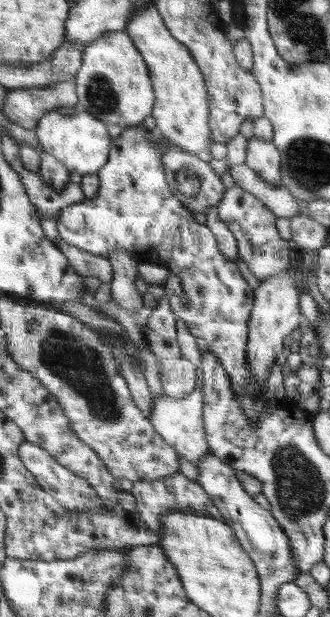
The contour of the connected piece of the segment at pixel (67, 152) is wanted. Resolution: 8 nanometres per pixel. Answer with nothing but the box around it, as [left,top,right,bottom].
[34,107,112,177]

